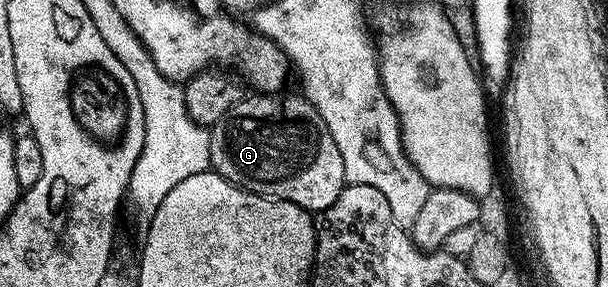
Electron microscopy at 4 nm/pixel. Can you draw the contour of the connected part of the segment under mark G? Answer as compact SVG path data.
M253 92L250 93L250 98L248 95L242 97L240 102L236 102L227 112L227 116L223 116L223 120L219 120L209 130L209 139L211 140L211 160L209 164L222 178L232 182L234 186L240 186L242 190L250 190L253 194L264 194L266 198L276 198L278 202L290 202L310 212L320 212L331 208L331 204L335 204L339 192L345 189L347 185L345 169L343 168L343 156L339 156L339 144L335 144L327 124L323 124L323 116L319 116L319 112L310 104L309 99L300 93L297 93L298 95L289 93L262 94Z

